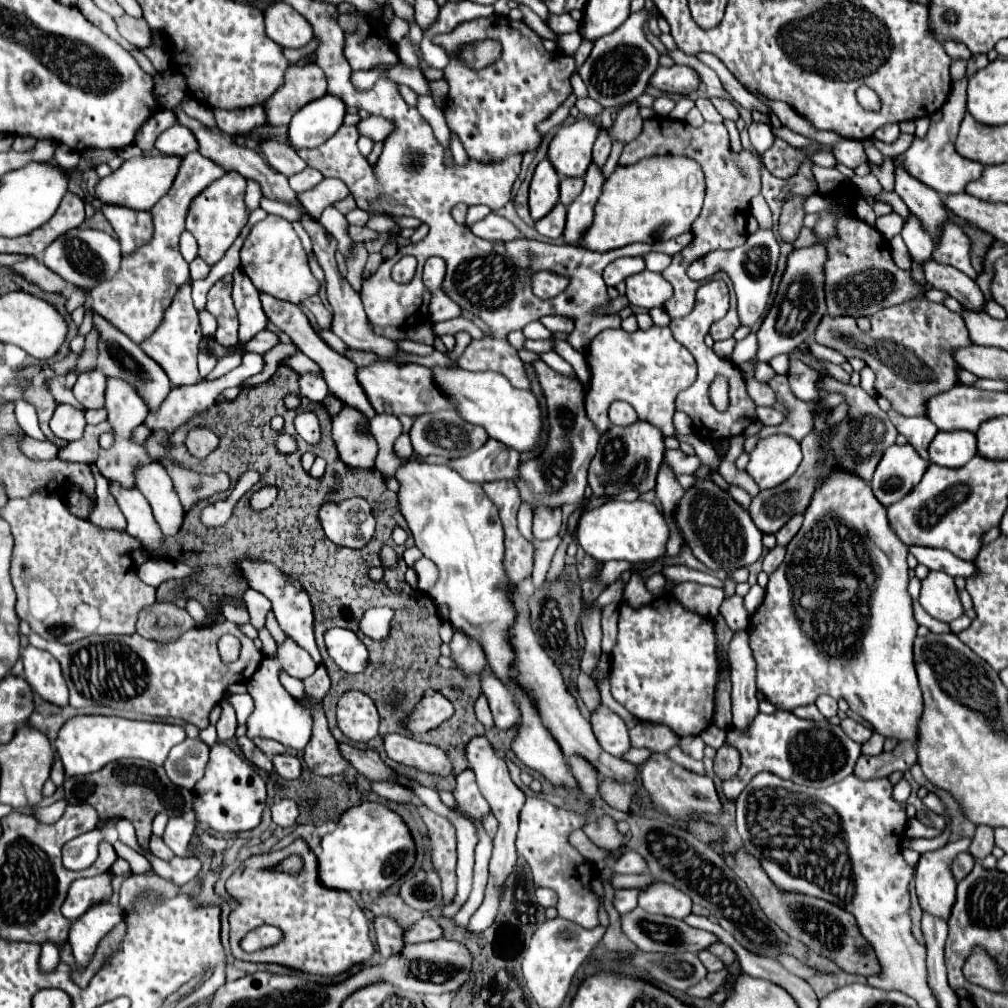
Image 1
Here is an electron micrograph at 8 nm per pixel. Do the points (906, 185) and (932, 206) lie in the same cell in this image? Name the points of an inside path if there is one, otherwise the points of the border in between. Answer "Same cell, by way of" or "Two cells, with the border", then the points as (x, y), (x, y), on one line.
Same cell, by way of (919, 195)

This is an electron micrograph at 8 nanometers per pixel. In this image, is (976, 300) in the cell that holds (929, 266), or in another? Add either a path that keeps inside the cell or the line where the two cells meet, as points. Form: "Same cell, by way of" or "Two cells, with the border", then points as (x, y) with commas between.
Same cell, by way of (966, 284)

